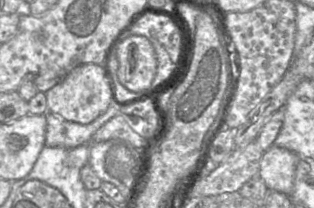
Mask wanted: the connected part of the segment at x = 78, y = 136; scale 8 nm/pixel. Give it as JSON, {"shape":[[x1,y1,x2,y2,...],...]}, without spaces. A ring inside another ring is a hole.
{"shape":[[111,101,107,111,90,124,67,121,60,115,46,112,45,145,49,147,75,148,90,144,91,138,107,121,120,114,120,106]]}

